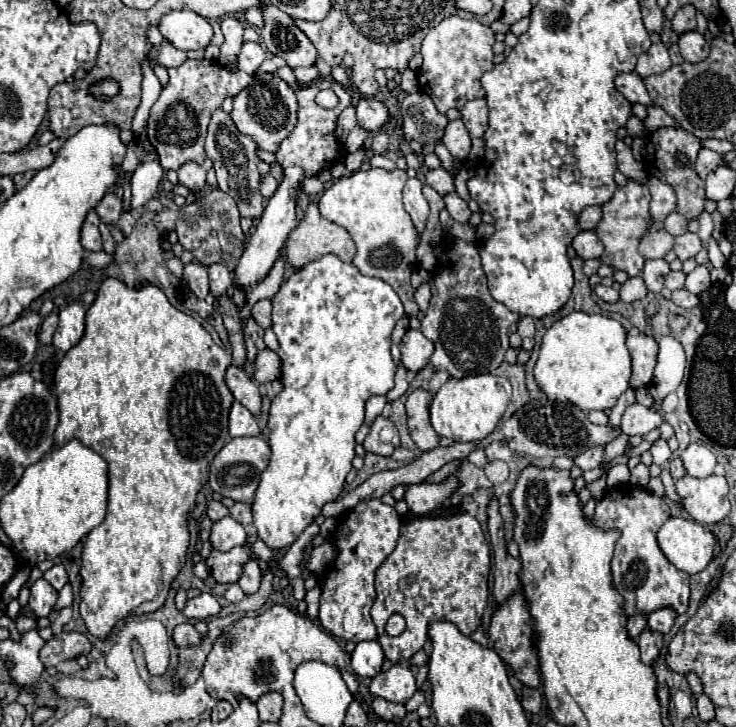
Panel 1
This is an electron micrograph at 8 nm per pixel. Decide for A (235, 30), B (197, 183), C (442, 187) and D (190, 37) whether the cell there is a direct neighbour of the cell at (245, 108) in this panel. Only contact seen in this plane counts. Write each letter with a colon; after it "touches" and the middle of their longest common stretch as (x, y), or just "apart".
A: apart
B: apart
C: apart
D: apart

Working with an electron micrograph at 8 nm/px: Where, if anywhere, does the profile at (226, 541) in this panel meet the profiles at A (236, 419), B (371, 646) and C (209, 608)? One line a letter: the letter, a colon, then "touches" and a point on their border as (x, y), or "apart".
A: apart
B: apart
C: apart

